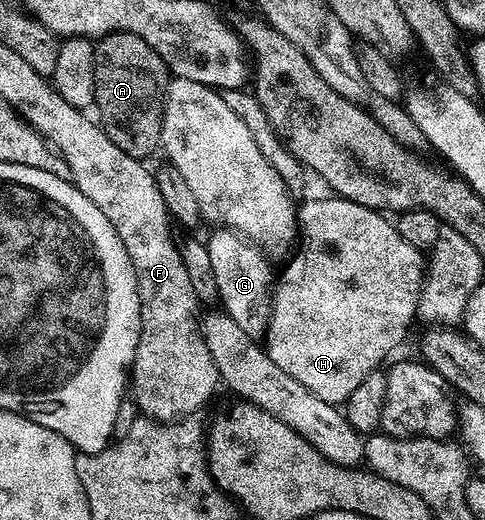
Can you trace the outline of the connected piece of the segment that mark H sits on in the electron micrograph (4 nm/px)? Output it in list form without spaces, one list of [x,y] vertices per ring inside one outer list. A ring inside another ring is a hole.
[[[308,197],[298,204],[295,256],[288,261],[283,276],[280,279],[278,276],[273,287],[271,320],[265,332],[265,350],[268,357],[273,361],[273,365],[285,369],[285,373],[289,373],[289,377],[301,381],[301,385],[305,385],[305,389],[309,389],[309,393],[317,393],[317,397],[321,397],[321,401],[343,405],[353,393],[353,389],[357,389],[357,385],[361,385],[361,381],[365,381],[367,374],[376,370],[380,366],[379,362],[386,355],[393,354],[402,345],[403,338],[406,337],[407,330],[411,327],[411,322],[416,322],[419,294],[423,288],[423,276],[425,274],[425,255],[413,245],[409,245],[409,241],[405,241],[405,237],[401,237],[401,233],[397,233],[394,222],[384,212],[374,211],[365,205],[357,205],[348,199],[330,198],[314,199],[314,197]]]

